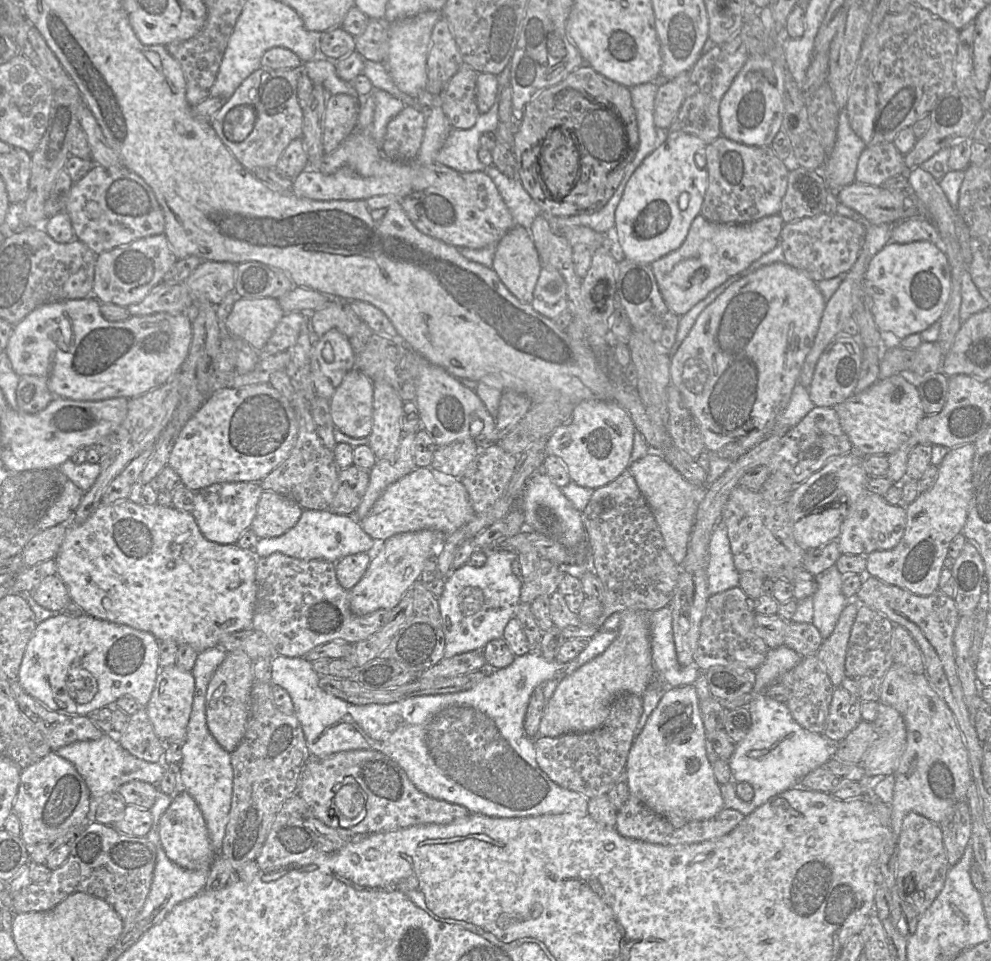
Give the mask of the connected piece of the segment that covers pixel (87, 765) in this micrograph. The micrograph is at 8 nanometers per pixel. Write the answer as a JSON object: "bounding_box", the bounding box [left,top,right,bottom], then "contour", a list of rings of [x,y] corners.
{"bounding_box":[56,734,166,801],"contour":[[[103,734],[97,740],[74,742],[56,752],[73,764],[95,801],[109,793],[116,792],[121,785],[133,780],[157,785],[166,771],[166,766],[162,762],[151,763],[133,756],[119,744],[115,735]]]}

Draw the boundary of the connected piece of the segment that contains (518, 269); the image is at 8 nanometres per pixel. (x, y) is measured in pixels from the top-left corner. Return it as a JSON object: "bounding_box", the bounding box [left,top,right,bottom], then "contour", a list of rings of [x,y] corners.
{"bounding_box":[492,225,542,304],"contour":[[[515,225],[511,230],[509,230],[496,245],[492,268],[497,273],[503,284],[518,300],[525,304],[531,304],[535,286],[542,269],[540,256],[532,239],[531,229],[528,231],[520,225]]]}

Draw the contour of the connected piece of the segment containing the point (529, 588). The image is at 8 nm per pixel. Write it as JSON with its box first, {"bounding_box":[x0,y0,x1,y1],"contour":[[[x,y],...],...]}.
{"bounding_box":[520,563,566,604],"contour":[[[551,563],[553,566],[550,567],[547,575],[542,576],[542,569],[540,567],[538,571],[524,580],[521,587],[520,603],[532,604],[538,596],[551,596],[557,590],[566,573],[557,564]]]}

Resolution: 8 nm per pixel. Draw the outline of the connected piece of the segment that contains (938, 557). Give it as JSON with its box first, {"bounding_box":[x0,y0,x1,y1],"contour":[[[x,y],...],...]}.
{"bounding_box":[866,443,975,596],"contour":[[[973,443],[950,448],[938,466],[937,479],[932,488],[919,493],[916,499],[906,506],[906,526],[902,539],[891,550],[874,551],[866,556],[867,576],[876,577],[885,583],[901,587],[909,592],[929,596],[939,589],[944,560],[954,537],[962,533],[965,525],[972,494],[972,462],[975,454]]]}

